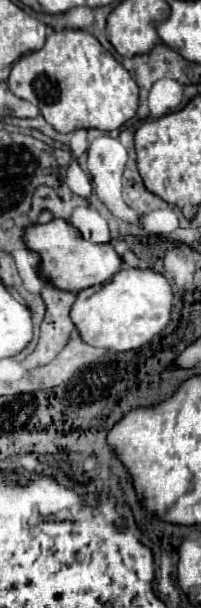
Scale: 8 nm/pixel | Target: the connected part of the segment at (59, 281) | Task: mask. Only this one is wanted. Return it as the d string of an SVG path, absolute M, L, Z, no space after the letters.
M53 219L49 223L35 223L25 227L23 241L27 249L35 251L39 259L43 259L43 279L53 283L61 291L79 293L87 287L101 285L109 281L121 267L121 257L117 255L113 243L89 243L81 237L79 229L65 219Z

